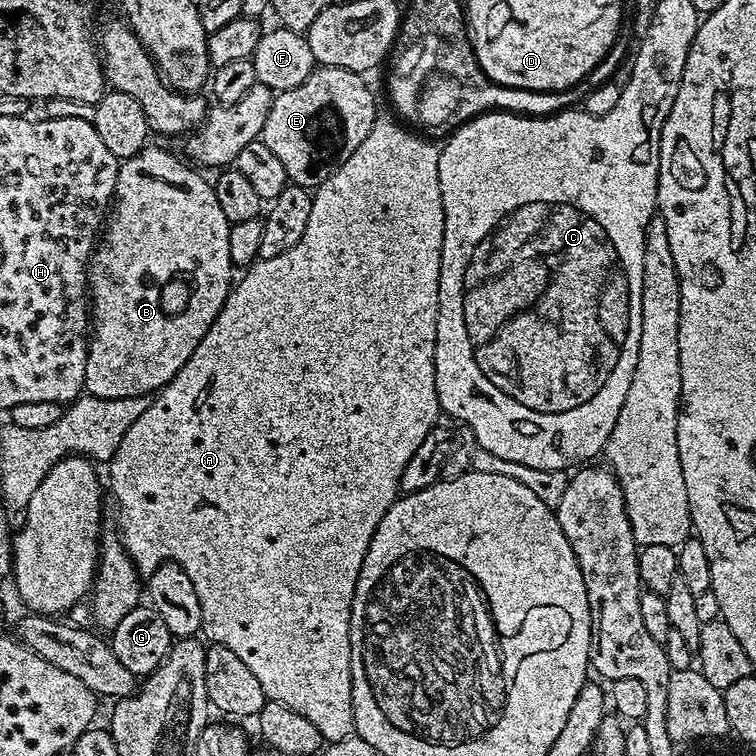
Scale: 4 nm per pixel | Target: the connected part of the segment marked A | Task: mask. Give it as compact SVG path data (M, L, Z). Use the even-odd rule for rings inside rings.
M377 115L376 120L370 126L370 134L366 134L366 138L362 138L362 146L358 146L358 150L354 150L354 154L350 154L350 158L346 158L346 162L342 162L342 166L338 166L338 170L334 170L334 174L330 174L330 178L323 180L320 187L315 189L310 206L310 222L306 225L306 230L302 233L298 246L286 250L286 254L278 254L278 258L266 258L265 260L257 258L254 263L243 269L241 276L244 277L241 280L239 277L233 283L223 310L218 314L218 318L214 318L210 330L206 330L202 342L198 342L198 350L194 350L194 354L190 354L186 366L182 366L182 370L178 370L175 378L151 397L149 406L139 415L138 420L134 422L130 430L123 435L117 452L106 464L108 480L112 483L112 496L116 499L117 510L120 511L118 535L124 541L124 548L131 560L136 563L141 577L151 576L154 569L159 564L163 564L165 560L175 560L176 563L180 564L182 570L186 570L186 574L190 574L190 582L194 582L194 590L198 590L198 602L202 602L203 635L210 636L208 638L211 643L224 643L226 650L238 654L238 658L242 658L242 662L246 662L246 666L250 666L250 671L259 680L264 681L262 690L267 699L282 702L284 706L290 706L290 710L302 714L302 718L314 722L318 734L322 734L325 741L328 742L346 738L353 735L356 730L354 710L352 709L352 675L350 674L350 610L354 602L354 590L358 586L358 574L362 570L366 550L370 550L370 538L374 538L374 530L378 530L378 522L382 522L386 510L401 495L400 479L402 478L402 470L406 470L406 462L410 462L410 458L414 458L414 450L418 450L418 446L422 446L425 436L437 427L436 419L441 419L442 416L438 402L438 390L434 382L438 286L440 285L440 263L442 262L442 238L444 237L444 211L442 210L442 194L438 182L440 148L437 145L432 145L428 140L423 140L423 138L428 139L423 135L420 137L415 136L415 134L420 135L411 127L401 123L395 115Z

